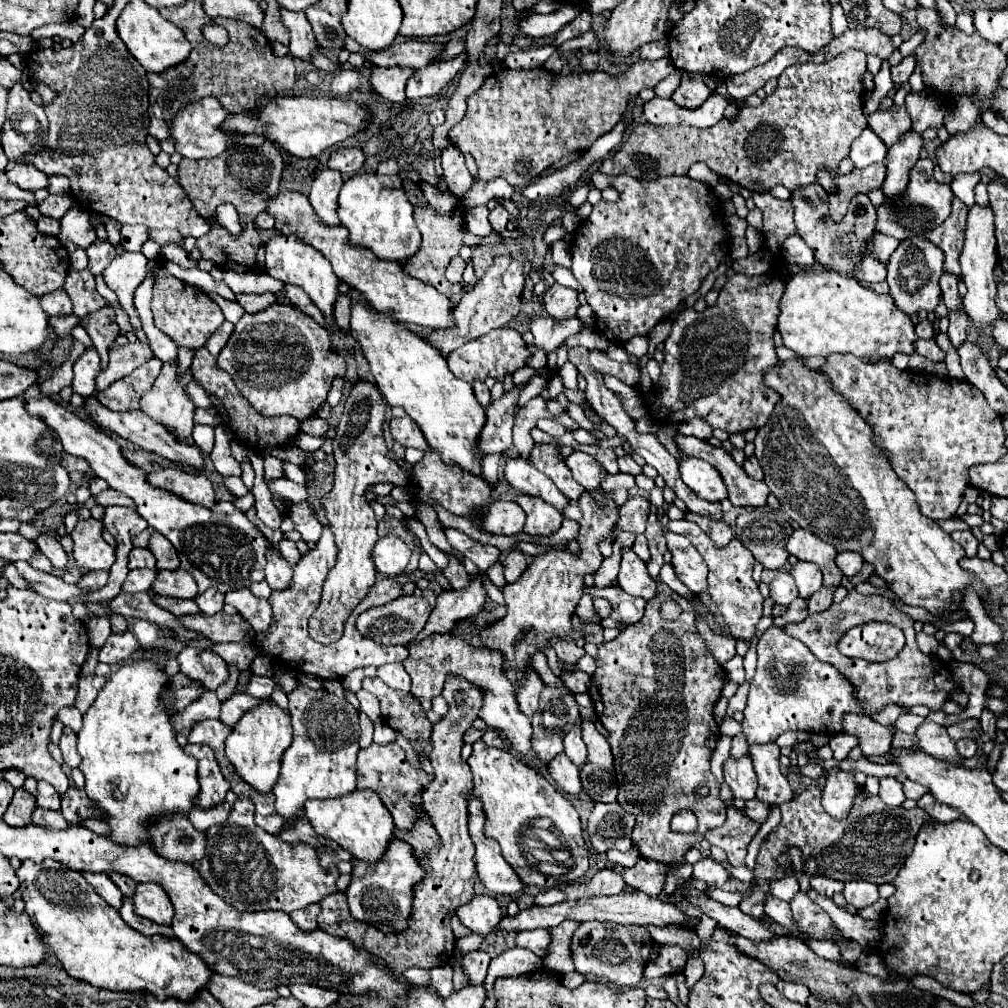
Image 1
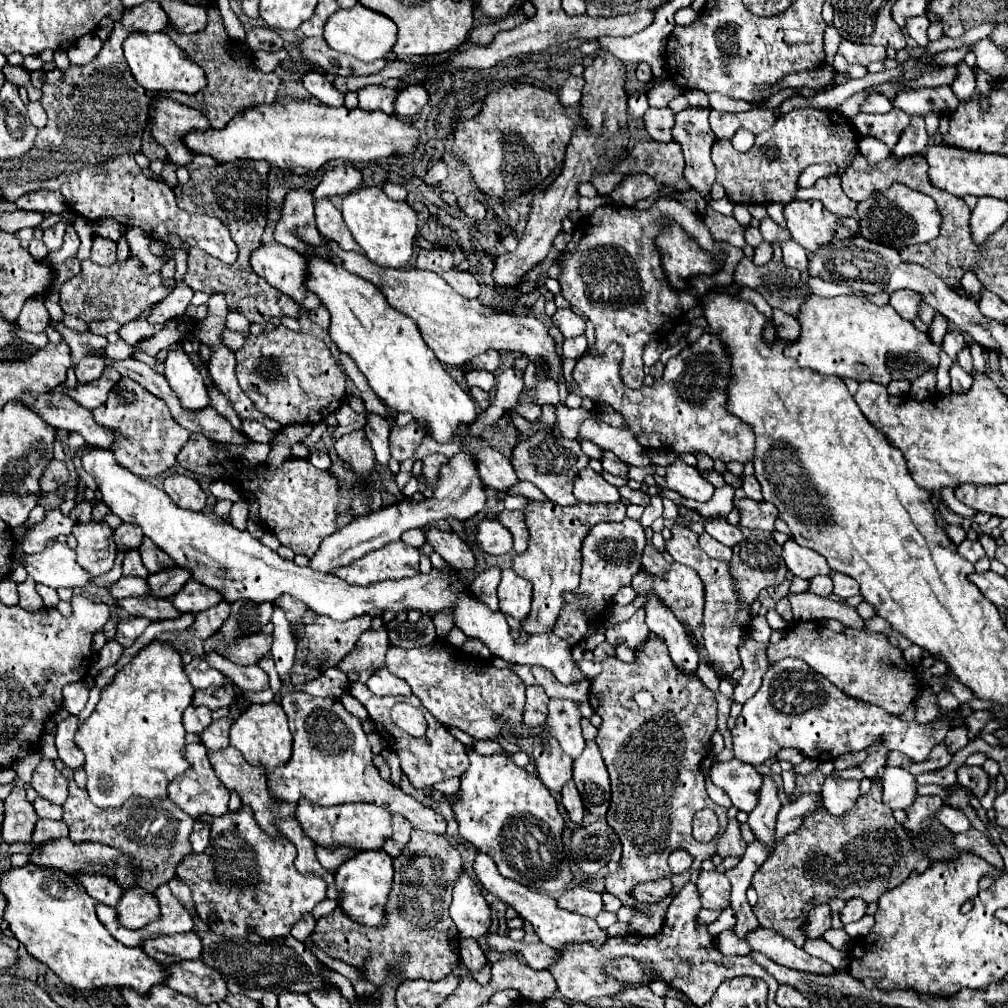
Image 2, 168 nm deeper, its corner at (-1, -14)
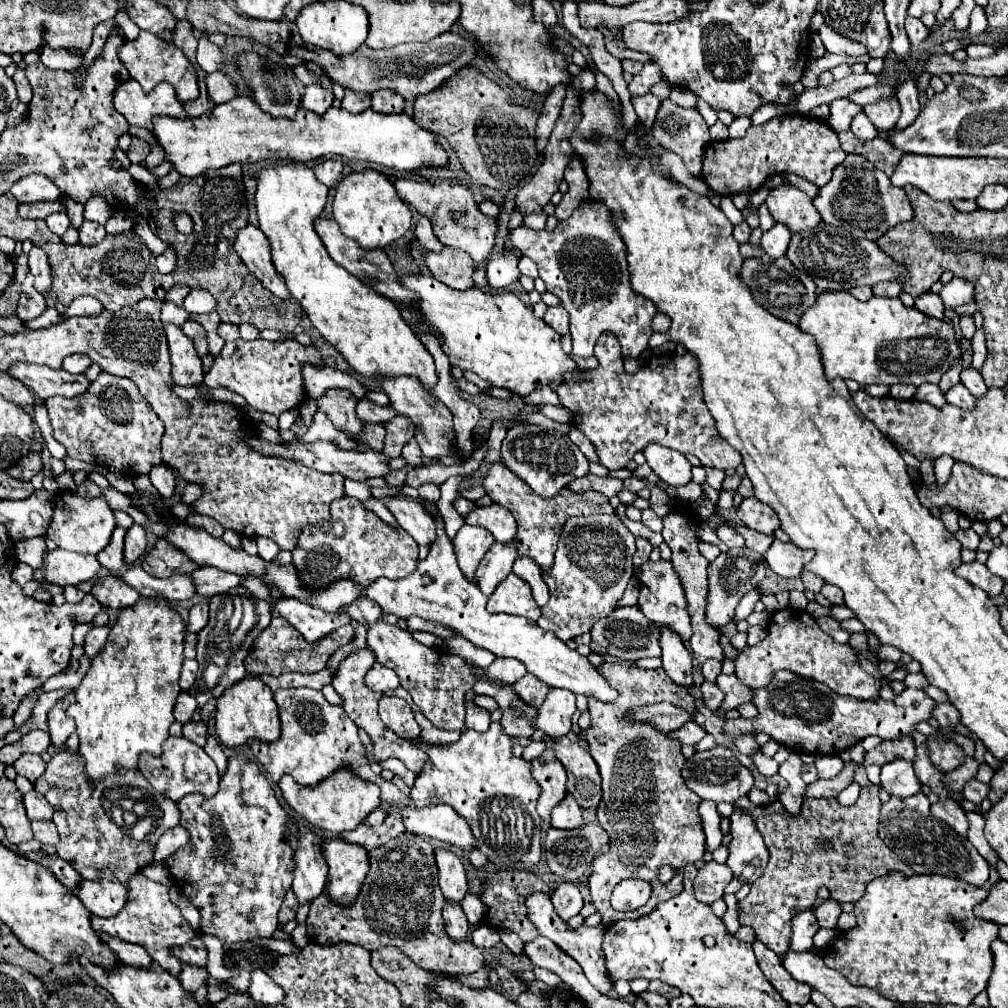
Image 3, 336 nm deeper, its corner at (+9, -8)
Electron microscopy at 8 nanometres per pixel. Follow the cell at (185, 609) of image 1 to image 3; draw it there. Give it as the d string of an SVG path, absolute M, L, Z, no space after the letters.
M108 576L108 578L98 580L92 588L92 596L104 608L110 608L112 612L120 612L120 610L132 606L136 600L140 600L140 594L116 576Z

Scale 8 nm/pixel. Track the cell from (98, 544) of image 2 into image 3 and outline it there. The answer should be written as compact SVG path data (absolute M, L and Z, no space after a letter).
M66 492L66 494L54 498L54 518L52 518L52 524L50 524L50 530L46 536L62 550L98 556L100 550L104 550L104 546L108 546L114 526L116 526L114 514L108 508L108 504L104 502L104 498L86 500L74 492Z

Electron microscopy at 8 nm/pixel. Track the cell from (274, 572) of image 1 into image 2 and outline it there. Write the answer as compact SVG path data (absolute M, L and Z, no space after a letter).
M284 596L282 600L276 600L276 604L280 604L290 624L314 624L316 622L316 614L310 612L306 604L302 604L300 600L294 600L292 596Z

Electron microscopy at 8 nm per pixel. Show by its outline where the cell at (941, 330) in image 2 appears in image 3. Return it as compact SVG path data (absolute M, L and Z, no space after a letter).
M926 292L920 298L916 298L916 308L932 318L944 318L944 304L940 302L940 296L934 292Z

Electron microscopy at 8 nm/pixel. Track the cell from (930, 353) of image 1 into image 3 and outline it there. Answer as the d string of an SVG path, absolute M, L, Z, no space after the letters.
M958 382L956 386L952 386L948 392L946 392L946 402L958 406L958 408L964 408L964 410L970 410L974 408L974 398L972 394L966 390L966 386L962 382Z

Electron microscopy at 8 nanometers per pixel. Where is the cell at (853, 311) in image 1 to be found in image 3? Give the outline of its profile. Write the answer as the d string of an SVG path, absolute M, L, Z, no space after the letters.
M822 292L814 306L802 314L798 326L814 336L828 380L840 376L856 380L860 386L938 384L948 362L962 354L950 324L924 316L916 308L906 308L900 298L872 296L868 302L860 302L850 292Z

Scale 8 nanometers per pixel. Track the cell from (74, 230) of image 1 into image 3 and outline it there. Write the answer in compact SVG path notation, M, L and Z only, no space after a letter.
M52 214L52 216L46 218L46 224L48 224L48 228L50 228L54 234L62 236L62 234L68 230L70 220L68 220L66 214Z

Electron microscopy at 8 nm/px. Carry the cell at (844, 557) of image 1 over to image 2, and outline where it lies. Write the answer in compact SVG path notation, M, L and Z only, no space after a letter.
M832 572L830 576L834 580L834 594L838 598L850 598L858 594L858 584L856 580L850 580L850 576L842 576L838 572Z

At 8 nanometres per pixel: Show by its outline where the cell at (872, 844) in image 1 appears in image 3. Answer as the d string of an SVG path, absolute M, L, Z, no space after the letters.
M876 784L864 786L858 802L848 808L836 798L810 798L796 816L786 812L778 800L768 806L754 806L748 798L740 798L736 806L742 806L752 814L770 850L770 862L764 868L764 874L752 882L750 894L738 902L738 920L742 926L752 926L758 940L776 954L785 954L790 949L790 920L796 912L814 906L820 886L826 886L830 896L838 902L858 902L866 884L876 876L888 872L912 876L910 866L900 862L878 836L880 800Z

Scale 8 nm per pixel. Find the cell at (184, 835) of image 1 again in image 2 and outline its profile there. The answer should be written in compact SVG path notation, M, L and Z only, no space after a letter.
M70 780L62 820L68 826L70 840L74 844L100 842L120 850L124 856L130 856L134 860L134 866L138 866L136 884L150 894L158 888L158 884L172 880L176 876L178 862L192 854L190 848L186 848L186 838L192 832L194 818L178 808L170 798L132 798L120 808L98 808L90 802L88 792L84 788L78 788L76 782Z

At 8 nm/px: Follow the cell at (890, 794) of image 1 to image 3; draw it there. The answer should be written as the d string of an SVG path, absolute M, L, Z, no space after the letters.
M898 758L898 760L892 760L882 766L880 788L886 790L890 796L906 798L906 796L920 792L922 784L918 782L918 778L914 774L912 762L904 762L902 758Z

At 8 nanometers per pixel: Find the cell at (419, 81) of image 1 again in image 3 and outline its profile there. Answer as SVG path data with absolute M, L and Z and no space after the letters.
M378 90L372 94L372 108L376 112L396 114L396 112L402 112L404 98L400 98L400 94L396 94L394 90Z

